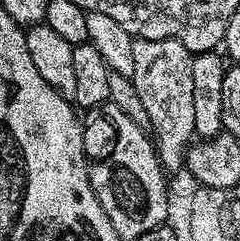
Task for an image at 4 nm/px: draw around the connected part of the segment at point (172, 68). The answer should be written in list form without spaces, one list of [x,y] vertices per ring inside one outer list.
[[[135,39],[132,43],[132,78],[137,95],[148,111],[149,136],[158,153],[158,162],[173,175],[186,164],[186,151],[195,140],[195,105],[192,103],[192,54],[172,39]]]

